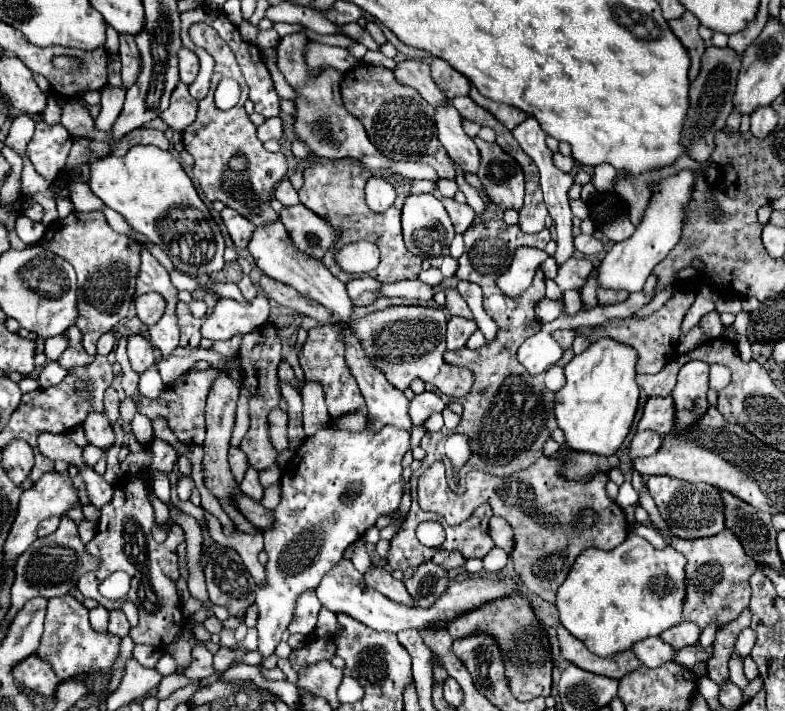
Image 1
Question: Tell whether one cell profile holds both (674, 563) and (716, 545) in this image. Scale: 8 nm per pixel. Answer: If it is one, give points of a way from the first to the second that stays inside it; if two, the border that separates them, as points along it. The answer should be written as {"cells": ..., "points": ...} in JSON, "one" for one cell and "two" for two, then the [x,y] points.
{"cells":"two","points":[[669,546],[679,551],[687,561],[685,566],[686,590],[683,600],[685,620]]}

